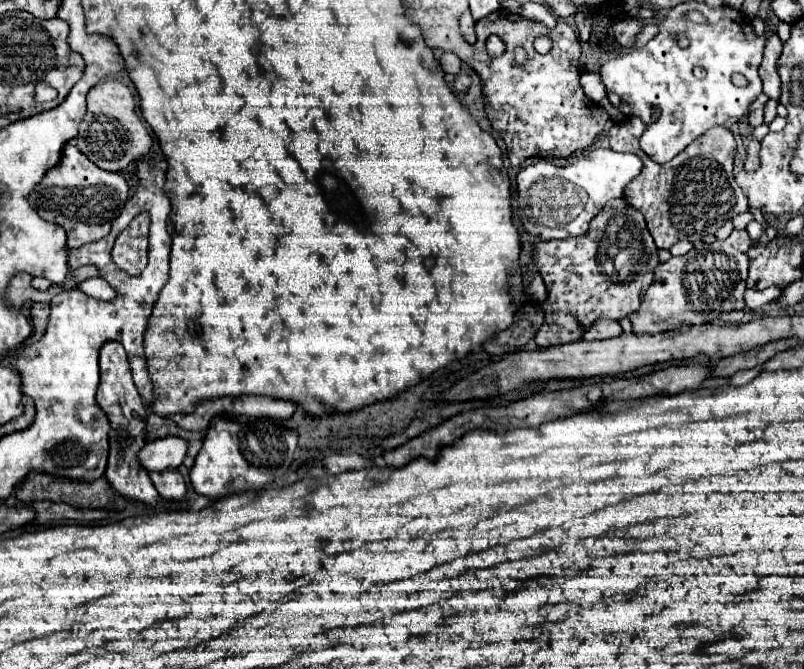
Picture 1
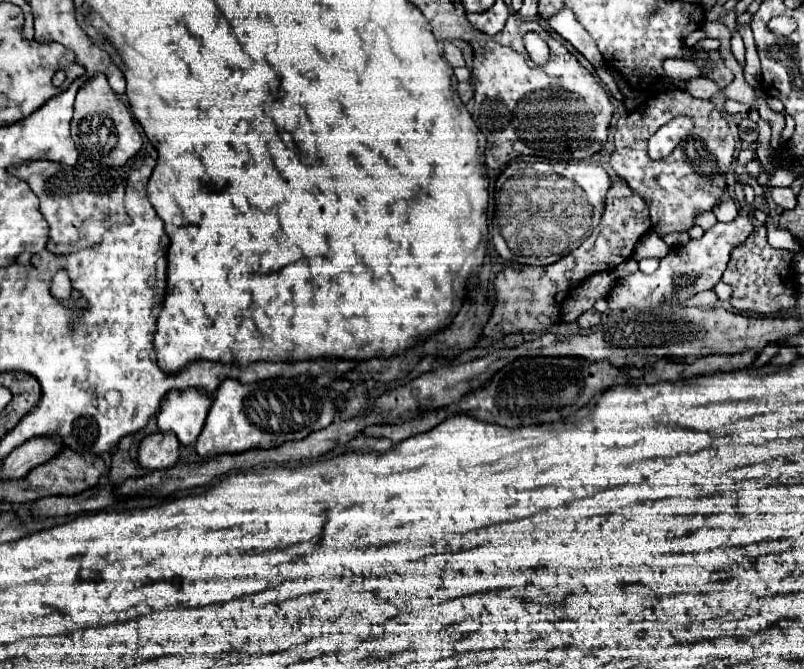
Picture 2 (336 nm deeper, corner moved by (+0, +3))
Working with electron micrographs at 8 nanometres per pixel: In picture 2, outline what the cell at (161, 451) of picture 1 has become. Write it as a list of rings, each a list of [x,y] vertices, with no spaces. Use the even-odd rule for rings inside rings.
[[[201,388],[171,392],[165,398],[163,410],[159,410],[157,414],[159,430],[175,432],[181,444],[191,446],[205,424],[209,408],[211,408],[211,398]]]

